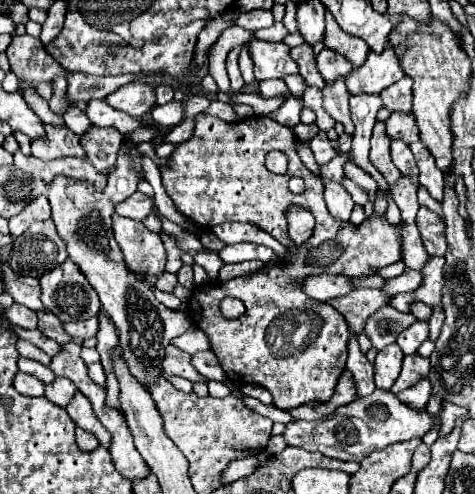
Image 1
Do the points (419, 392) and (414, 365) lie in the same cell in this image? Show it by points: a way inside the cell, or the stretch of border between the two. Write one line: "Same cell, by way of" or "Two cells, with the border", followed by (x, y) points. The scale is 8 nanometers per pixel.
Two cells, with the border (397, 394), (400, 393), (400, 391), (403, 391), (404, 389), (411, 387), (412, 385), (414, 385), (414, 383), (420, 381), (420, 379), (427, 378)

